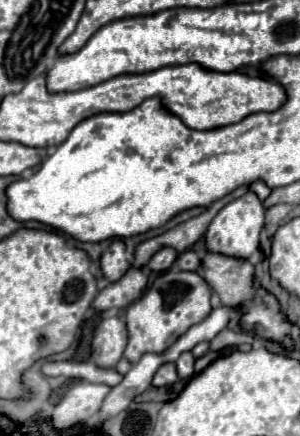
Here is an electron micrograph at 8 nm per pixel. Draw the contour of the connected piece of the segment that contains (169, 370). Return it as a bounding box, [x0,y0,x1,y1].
[153,363,179,387]

